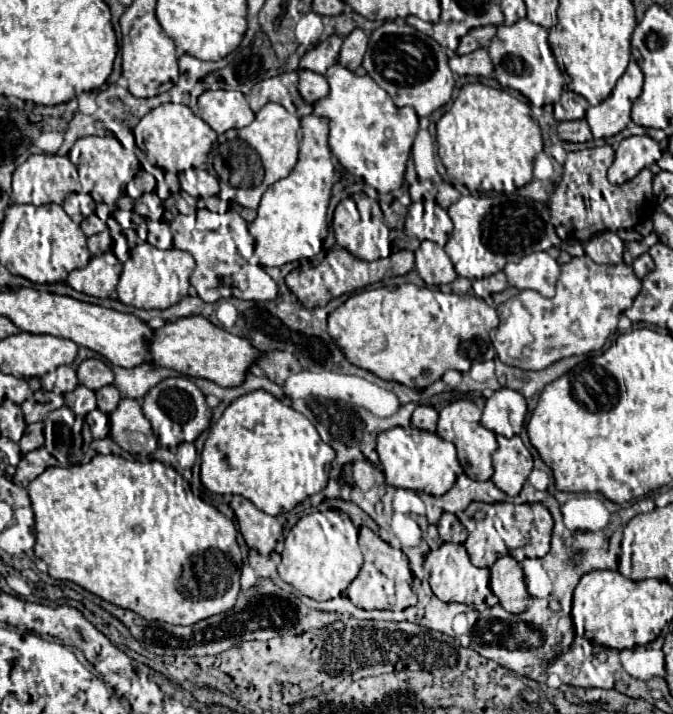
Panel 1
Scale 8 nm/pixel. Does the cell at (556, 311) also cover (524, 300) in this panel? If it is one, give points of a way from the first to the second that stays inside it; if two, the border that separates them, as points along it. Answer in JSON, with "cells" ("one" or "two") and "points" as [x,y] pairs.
{"cells":"one","points":[[557,314],[540,323],[538,317]]}

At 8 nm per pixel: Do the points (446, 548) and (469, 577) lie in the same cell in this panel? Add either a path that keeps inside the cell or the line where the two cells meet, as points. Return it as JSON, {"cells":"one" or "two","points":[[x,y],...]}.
{"cells":"one","points":[[453,551]]}

